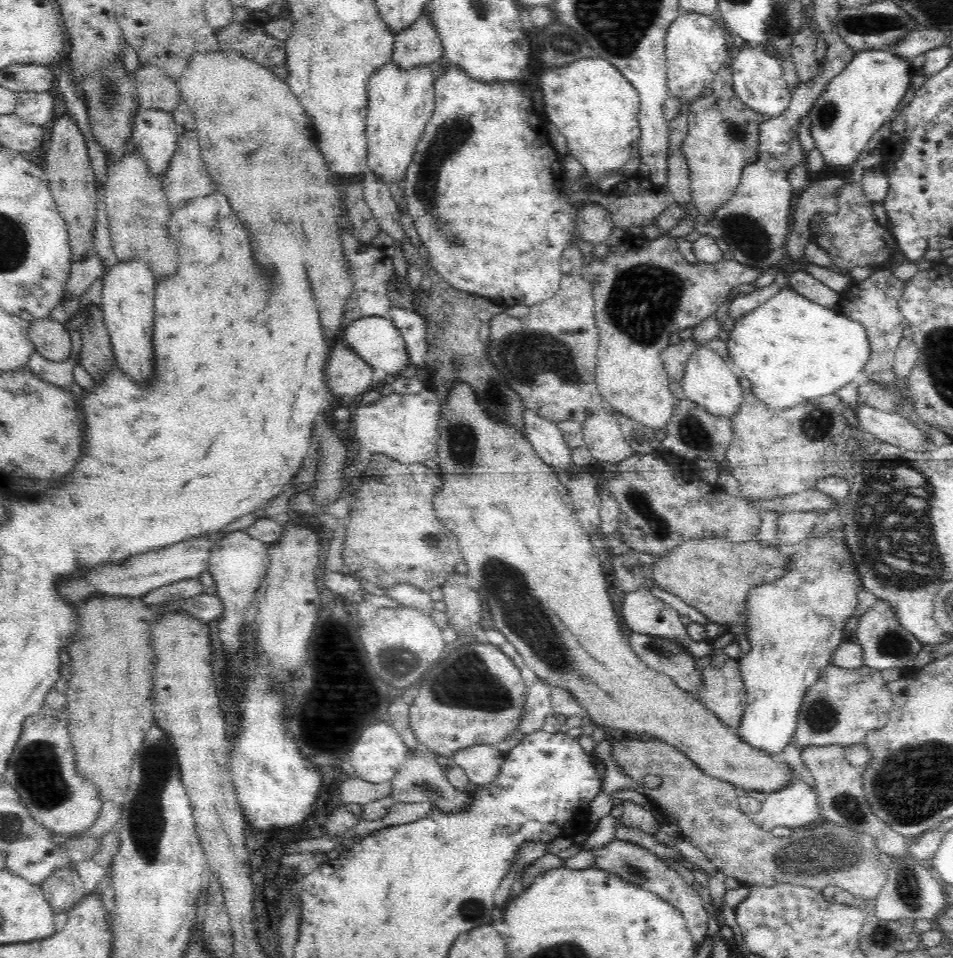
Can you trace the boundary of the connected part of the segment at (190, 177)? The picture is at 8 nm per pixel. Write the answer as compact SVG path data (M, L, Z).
M185 131L178 136L176 152L161 178L161 185L173 209L192 198L206 197L216 191L216 183L202 160L195 131Z

